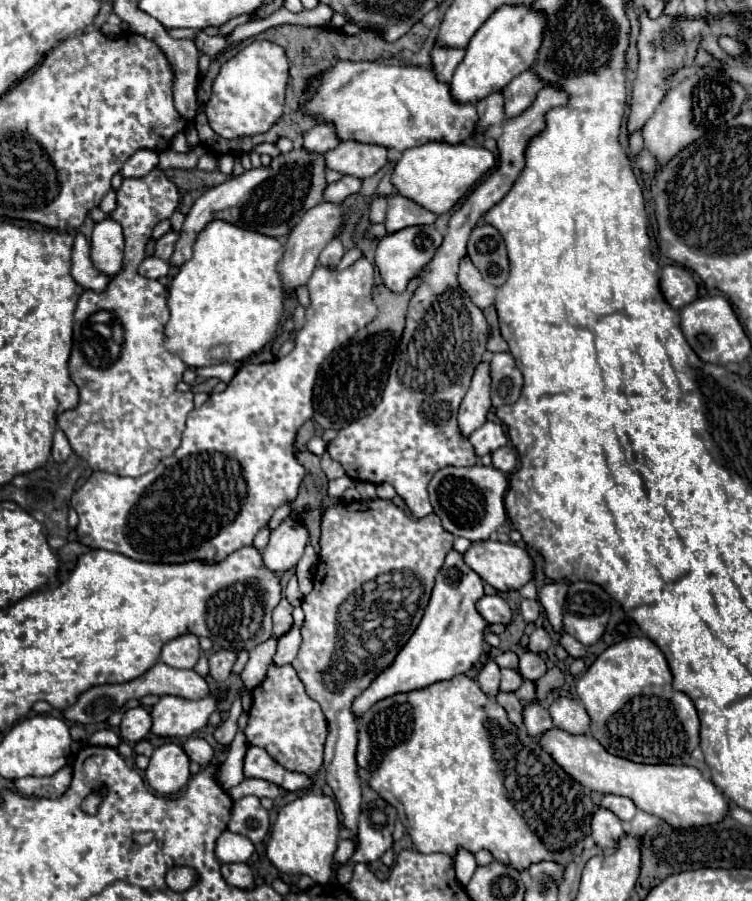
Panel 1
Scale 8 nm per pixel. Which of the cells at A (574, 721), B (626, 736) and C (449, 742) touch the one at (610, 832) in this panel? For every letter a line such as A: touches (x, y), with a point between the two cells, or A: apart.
A: apart
B: apart
C: touches (590, 822)

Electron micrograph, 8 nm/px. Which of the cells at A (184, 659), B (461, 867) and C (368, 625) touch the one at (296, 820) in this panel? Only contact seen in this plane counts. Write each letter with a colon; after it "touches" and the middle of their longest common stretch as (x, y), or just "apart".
A: apart
B: apart
C: touches (336, 804)

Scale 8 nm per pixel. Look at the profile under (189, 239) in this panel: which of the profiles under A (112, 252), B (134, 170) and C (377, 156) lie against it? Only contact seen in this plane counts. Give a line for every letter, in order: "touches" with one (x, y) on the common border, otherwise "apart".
A: apart
B: apart
C: touches (325, 161)

